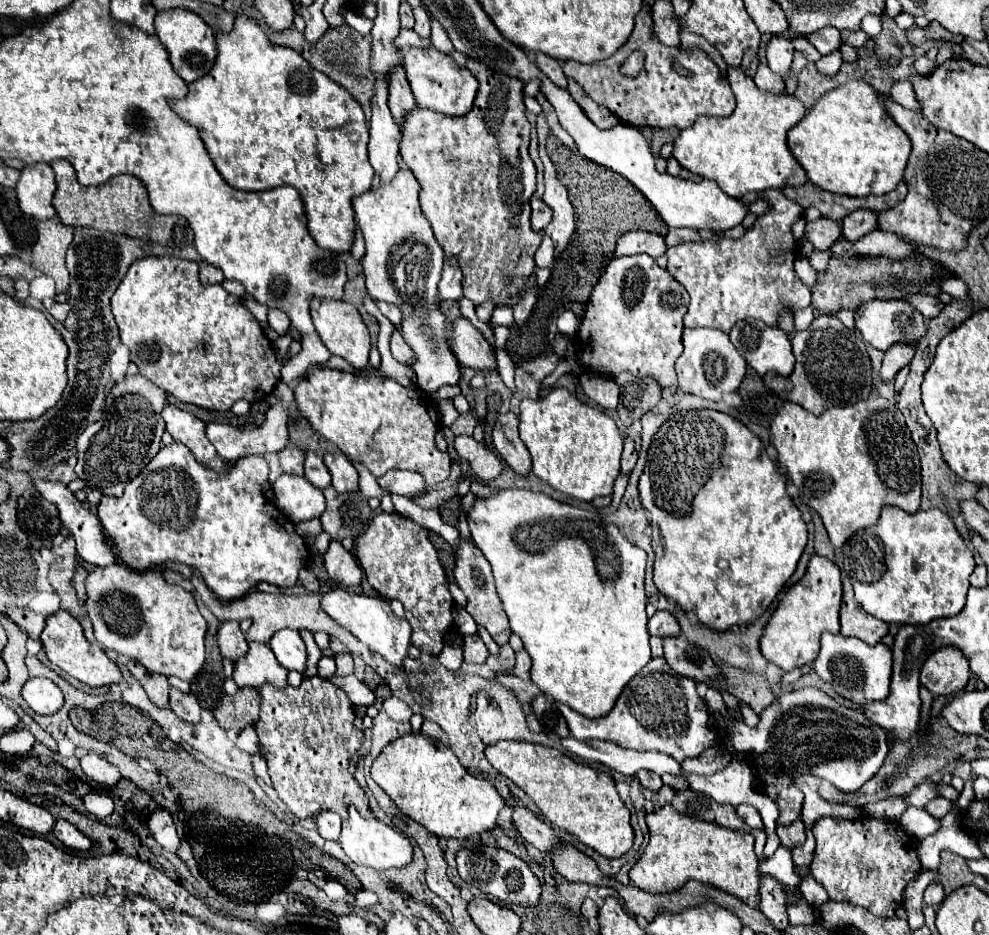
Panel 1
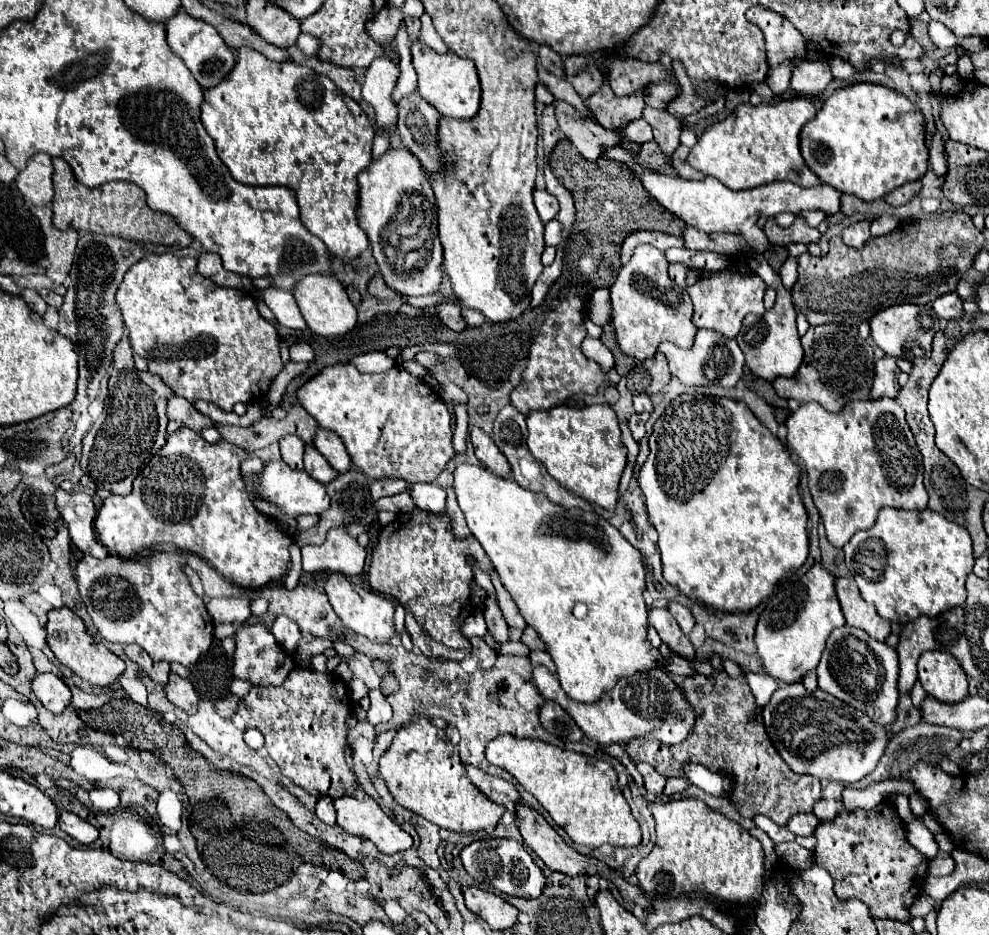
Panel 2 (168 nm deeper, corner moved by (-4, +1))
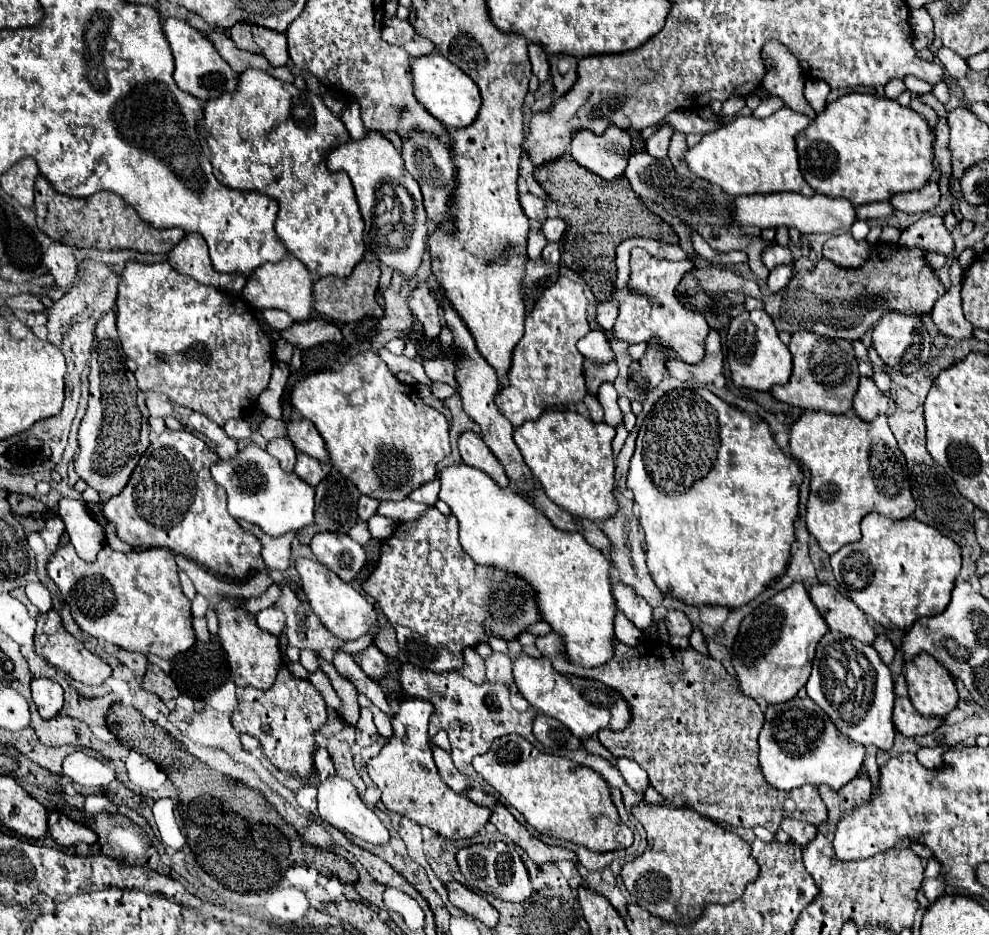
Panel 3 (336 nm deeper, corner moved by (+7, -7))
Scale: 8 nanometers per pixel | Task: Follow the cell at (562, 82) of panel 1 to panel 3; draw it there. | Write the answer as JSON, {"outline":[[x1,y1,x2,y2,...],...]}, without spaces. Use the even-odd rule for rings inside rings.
{"outline":[[531,43,529,45,529,59,531,59,531,65,533,65,533,75,541,83,545,83,549,79,549,59,547,59,547,53,543,51,543,47]]}

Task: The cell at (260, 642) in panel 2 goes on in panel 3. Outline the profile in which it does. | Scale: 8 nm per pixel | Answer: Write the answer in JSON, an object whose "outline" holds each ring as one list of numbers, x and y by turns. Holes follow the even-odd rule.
{"outline":[[221,599,217,603,219,639,227,653,231,679,239,687,255,687,259,691,267,691,275,683,277,671,281,669,281,653,277,647,277,639,269,633,261,633,261,629,257,629,255,617,239,611,239,603,241,601,235,599]]}

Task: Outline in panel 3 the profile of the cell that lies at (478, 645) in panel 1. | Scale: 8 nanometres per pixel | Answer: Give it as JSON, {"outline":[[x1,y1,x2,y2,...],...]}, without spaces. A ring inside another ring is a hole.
{"outline":[[471,647,463,649,463,675,473,681,473,683,483,683,485,681,485,665,483,665,483,657,479,657,479,653]]}

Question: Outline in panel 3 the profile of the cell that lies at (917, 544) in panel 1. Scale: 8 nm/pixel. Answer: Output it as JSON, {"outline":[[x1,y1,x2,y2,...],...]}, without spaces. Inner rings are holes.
{"outline":[[871,513,861,521,861,533,863,537,857,543,845,545,835,555,831,555,831,567,837,583,871,621,881,623,885,629,909,629,917,619,945,611,951,601,953,585,961,571,961,549,951,537,941,535,937,529,917,521,915,517,893,521,879,513]]}

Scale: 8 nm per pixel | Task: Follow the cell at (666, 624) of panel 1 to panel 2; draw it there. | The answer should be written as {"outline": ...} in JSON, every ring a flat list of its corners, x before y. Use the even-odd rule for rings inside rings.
{"outline":[[670,603,670,613,672,613,672,617,678,621,680,629,688,635,688,633,692,631,692,627,694,627,694,617,692,617,692,613,690,613,684,605,680,605,680,603]]}

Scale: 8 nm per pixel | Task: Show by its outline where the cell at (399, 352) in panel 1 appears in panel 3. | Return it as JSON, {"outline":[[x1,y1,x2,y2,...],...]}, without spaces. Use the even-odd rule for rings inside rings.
{"outline":[[433,359,433,361,423,361,425,373,431,381,447,383,451,387,457,387,455,381,455,365,449,359]]}

